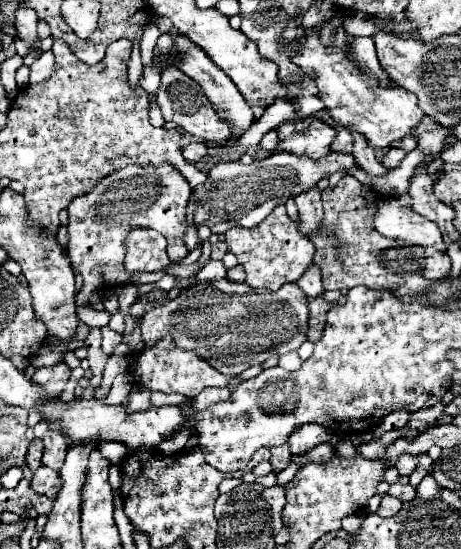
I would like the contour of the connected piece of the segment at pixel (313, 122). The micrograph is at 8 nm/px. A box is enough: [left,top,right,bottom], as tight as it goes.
[276,118,336,160]

